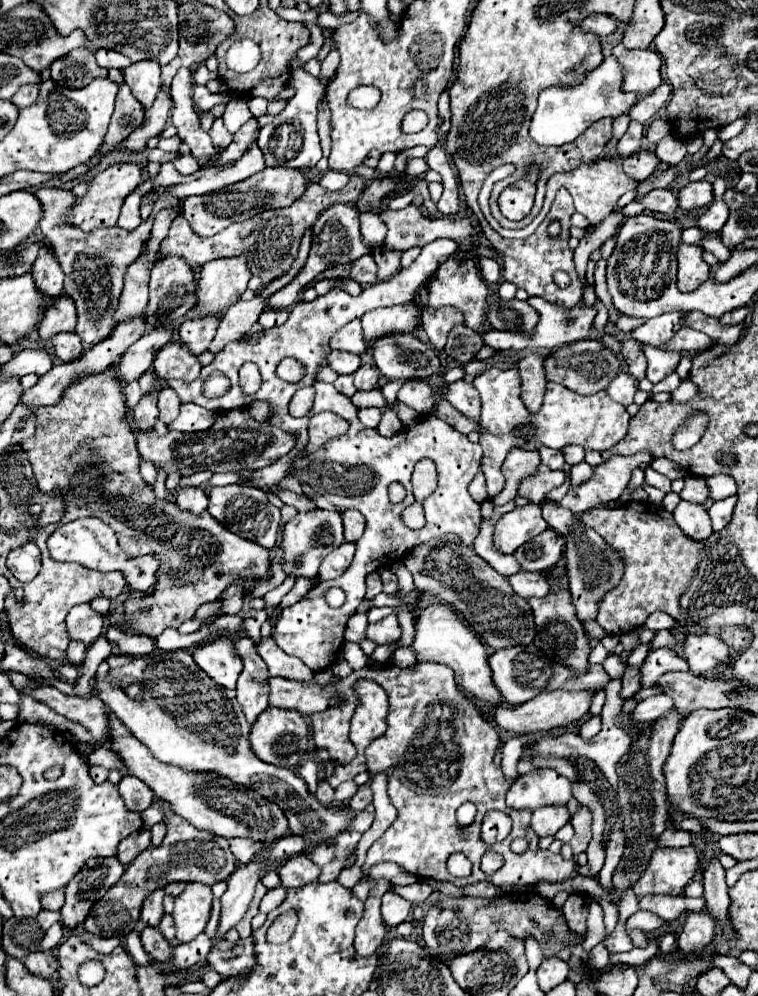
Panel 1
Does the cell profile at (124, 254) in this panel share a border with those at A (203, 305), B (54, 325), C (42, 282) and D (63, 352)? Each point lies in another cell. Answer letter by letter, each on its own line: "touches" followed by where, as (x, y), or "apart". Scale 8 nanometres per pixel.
A: apart
B: touches (75, 309)
C: touches (61, 269)
D: touches (80, 340)

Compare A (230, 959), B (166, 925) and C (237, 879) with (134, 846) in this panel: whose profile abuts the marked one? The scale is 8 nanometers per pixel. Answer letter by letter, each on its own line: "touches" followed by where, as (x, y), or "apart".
A: apart
B: apart
C: apart

